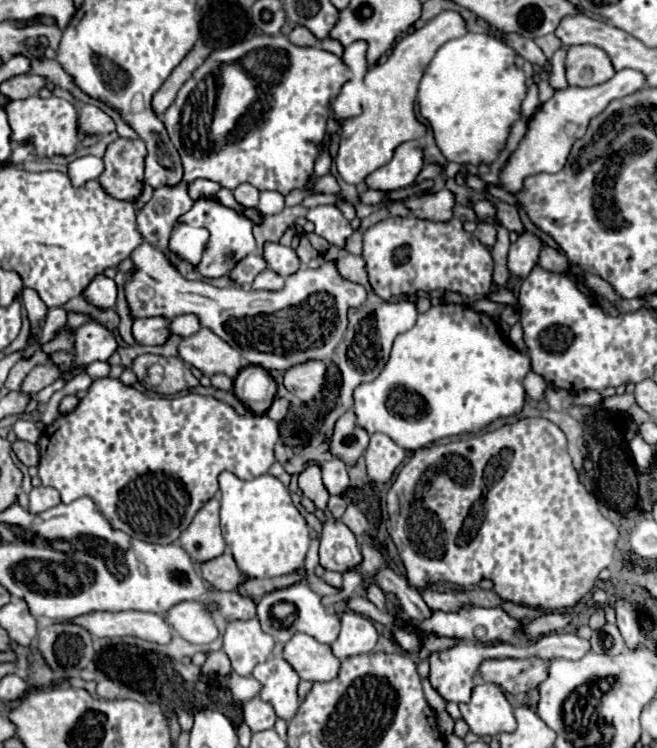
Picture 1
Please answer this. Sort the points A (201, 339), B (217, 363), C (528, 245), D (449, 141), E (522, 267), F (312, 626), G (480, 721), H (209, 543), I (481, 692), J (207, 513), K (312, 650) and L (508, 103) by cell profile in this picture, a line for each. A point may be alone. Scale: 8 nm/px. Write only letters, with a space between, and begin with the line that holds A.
A B
C E
D L
F
G I
H J
K

